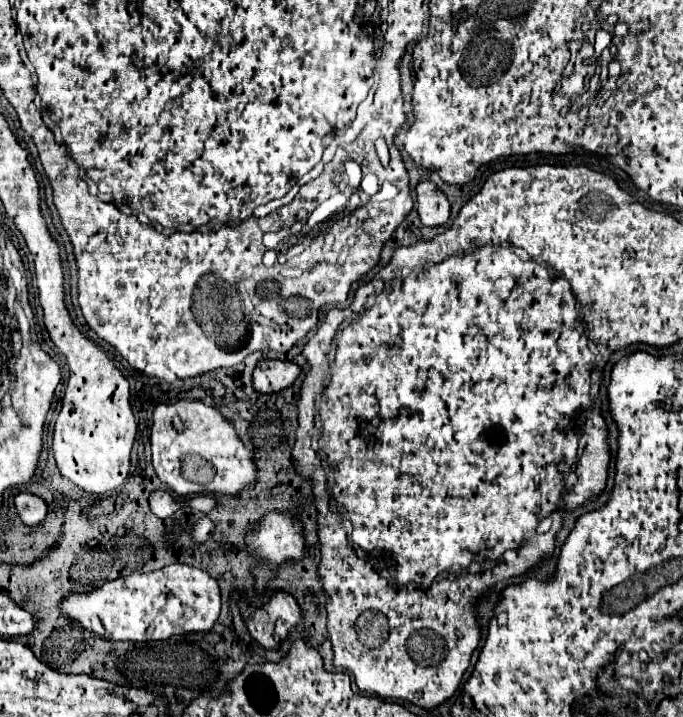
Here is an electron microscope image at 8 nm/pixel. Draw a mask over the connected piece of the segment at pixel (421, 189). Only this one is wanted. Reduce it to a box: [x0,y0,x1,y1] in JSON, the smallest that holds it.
[416,180,450,226]

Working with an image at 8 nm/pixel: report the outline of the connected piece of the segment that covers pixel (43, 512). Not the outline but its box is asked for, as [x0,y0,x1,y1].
[14,492,48,526]

